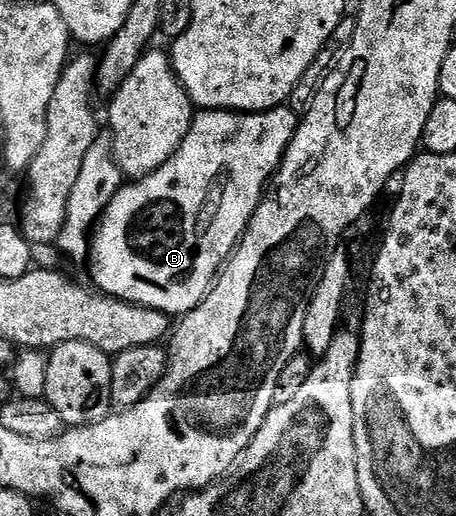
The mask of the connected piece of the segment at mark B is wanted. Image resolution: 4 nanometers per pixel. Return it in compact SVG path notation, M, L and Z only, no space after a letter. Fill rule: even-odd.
M288 106L269 112L201 111L172 157L150 175L125 183L100 213L90 237L91 283L115 300L167 312L172 318L193 312L212 291L216 277L244 237L272 177L284 163L297 123L297 113Z

